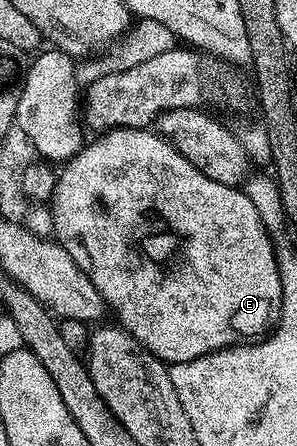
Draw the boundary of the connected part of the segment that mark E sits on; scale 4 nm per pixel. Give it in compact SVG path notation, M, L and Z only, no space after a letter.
M152 128L110 129L98 137L101 138L90 145L88 142L64 164L62 169L65 170L57 173L57 186L51 202L55 219L53 237L63 247L63 251L75 259L78 267L87 270L106 306L117 316L116 324L129 333L146 352L169 365L187 363L191 359L214 353L217 349L242 344L243 339L257 339L268 334L281 319L281 272L277 266L275 242L265 230L263 219L259 219L259 211L255 211L255 203L251 203L244 188L207 179L203 171L183 159L178 149L162 139Z

